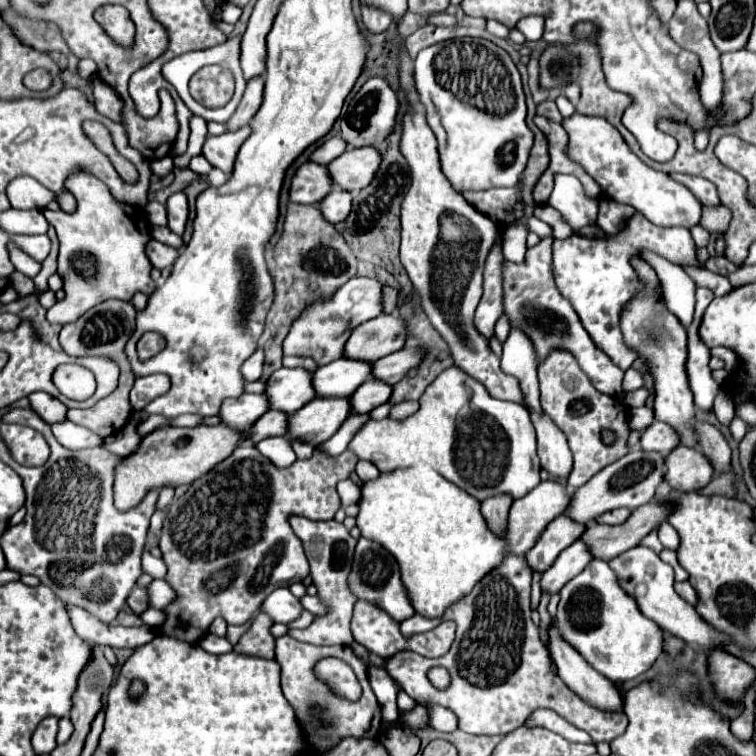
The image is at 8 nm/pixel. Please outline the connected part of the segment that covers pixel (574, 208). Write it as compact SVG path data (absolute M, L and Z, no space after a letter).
M558 174L555 176L554 188L547 203L562 212L566 222L578 232L580 228L594 224L600 200L602 194L594 198L588 196L576 176Z

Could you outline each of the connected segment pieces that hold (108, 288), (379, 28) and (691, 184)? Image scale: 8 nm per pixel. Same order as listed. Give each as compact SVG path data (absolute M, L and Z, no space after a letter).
M82 168L70 174L64 186L78 200L76 212L66 214L62 210L42 210L48 224L56 228L60 240L58 274L64 280L66 292L64 300L56 302L47 311L46 318L62 326L78 320L84 312L106 300L116 298L130 302L136 292L150 296L156 290L156 282L150 278L152 264L146 256L146 246L152 236L144 210L140 212L130 204L118 202L100 178Z
M362 6L362 20L364 20L366 28L374 34L384 32L388 26L392 26L392 18L388 12L378 10L378 8L370 8L370 6Z
M670 174L674 180L684 184L704 206L720 206L720 198L716 194L716 186L704 178L698 176L686 176L686 174Z

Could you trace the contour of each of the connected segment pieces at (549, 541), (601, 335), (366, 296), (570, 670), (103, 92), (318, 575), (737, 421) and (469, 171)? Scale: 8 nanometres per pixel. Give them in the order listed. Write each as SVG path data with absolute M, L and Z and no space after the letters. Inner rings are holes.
M566 514L552 520L538 538L538 542L534 544L534 548L526 554L530 568L546 572L548 566L556 560L556 556L572 542L576 542L586 532L586 528L588 528L586 524L578 524Z
M634 212L630 216L630 222L626 222L626 230L606 238L586 238L580 234L572 234L566 240L554 240L554 280L560 294L568 298L574 310L580 314L582 326L590 334L592 342L596 342L596 346L604 354L608 354L608 358L622 370L628 370L638 358L638 352L630 350L624 342L620 330L620 314L626 302L644 288L644 282L638 278L630 264L630 260L634 256L640 256L642 250L650 250L678 266L696 266L722 276L728 276L740 268L726 256L718 256L714 260L706 260L706 264L700 264L696 258L696 244L688 228L660 228L648 222L640 212Z
M356 276L340 286L330 300L314 300L298 320L292 322L290 332L284 340L284 354L286 356L304 356L312 358L318 366L324 366L332 360L344 356L344 344L350 338L350 330L358 324L372 320L382 314L382 284L376 278L362 278ZM342 350L342 352L334 352Z
M556 622L550 624L548 628L548 650L550 650L550 656L554 660L554 664L558 666L558 674L560 678L580 696L584 698L586 702L590 702L592 706L600 708L600 710L610 710L610 712L616 712L616 710L622 710L622 700L620 700L620 694L616 690L616 686L602 674L598 674L580 654L578 650L574 650L562 636L560 636L560 630L556 626Z
M94 74L94 102L96 102L96 110L114 120L114 122L122 122L122 98L118 98L118 92L112 86L106 86L106 82L102 82L96 74Z
M296 516L296 518L290 518L290 524L292 524L294 534L304 544L306 558L312 568L310 576L318 588L318 596L330 608L330 612L322 618L316 618L312 626L308 626L306 630L290 630L288 634L300 642L314 644L314 646L334 646L334 644L354 642L350 634L350 618L352 618L352 610L358 598L354 598L354 592L348 586L348 574L350 574L350 566L354 560L354 546L358 540L350 536L348 528L342 522L336 522L336 520L312 522L312 520Z
M734 416L734 418L732 418L732 422L730 422L730 432L732 432L732 436L734 436L734 440L736 440L736 442L740 442L740 440L742 440L742 436L746 434L746 430L748 430L748 424L746 424L742 418Z
M456 38L424 48L414 62L414 78L418 94L430 94L434 108L440 114L448 134L446 146L440 148L442 172L452 182L456 192L488 190L498 186L516 186L526 168L534 132L526 124L526 98L520 82L520 72L510 54L484 38Z

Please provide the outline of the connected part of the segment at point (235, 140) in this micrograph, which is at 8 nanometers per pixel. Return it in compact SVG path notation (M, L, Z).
M244 126L236 132L226 132L222 136L208 136L206 142L204 142L204 150L202 154L206 156L206 160L220 168L226 176L232 174L232 168L234 168L234 160L236 160L236 154L240 150L240 146L244 144L244 140L250 136L250 126Z

